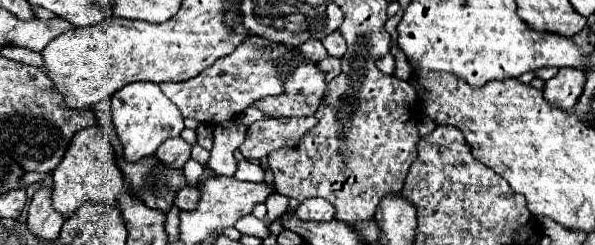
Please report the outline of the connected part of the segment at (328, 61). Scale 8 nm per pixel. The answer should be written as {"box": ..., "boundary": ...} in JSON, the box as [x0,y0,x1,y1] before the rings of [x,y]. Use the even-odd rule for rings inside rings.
{"box":[318,55,340,79],"boundary":[[[332,55],[322,59],[318,65],[322,67],[322,71],[326,71],[330,75],[330,79],[334,79],[334,75],[338,75],[338,71],[340,71],[340,59],[332,57]]]}

